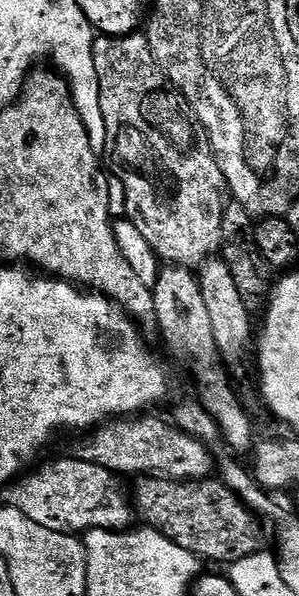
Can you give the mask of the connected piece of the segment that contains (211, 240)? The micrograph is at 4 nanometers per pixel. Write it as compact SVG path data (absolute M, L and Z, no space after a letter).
M203 140L197 143L196 145L196 161L190 161L192 157L188 155L188 157L180 157L180 155L176 155L176 153L168 153L166 155L166 163L170 165L170 169L174 169L174 173L176 173L176 177L180 179L179 185L174 188L174 195L176 197L170 201L164 199L161 193L156 192L150 187L150 184L144 183L142 179L138 179L138 177L126 177L126 179L120 180L118 183L126 183L126 188L122 190L122 196L124 196L124 209L126 212L127 220L130 220L134 223L134 227L138 227L138 231L142 231L142 236L146 239L146 243L150 243L150 247L156 253L157 258L161 262L164 263L175 263L177 265L182 265L185 267L199 267L204 264L205 260L211 258L213 255L219 254L221 252L222 246L225 244L224 239L224 210L226 208L226 198L224 199L223 193L226 193L226 182L224 176L222 175L222 171L220 170L220 165L216 162L216 157L212 153L212 146L205 143Z

